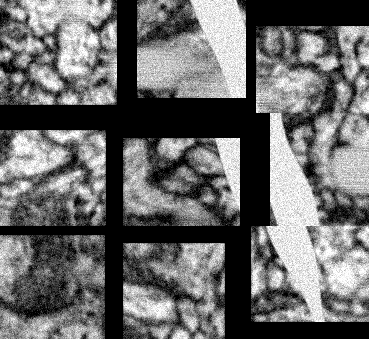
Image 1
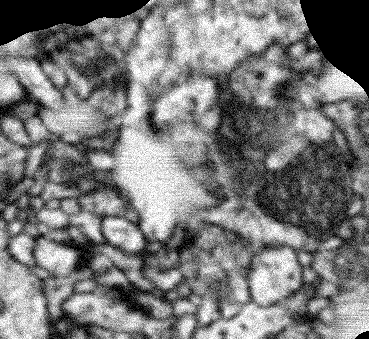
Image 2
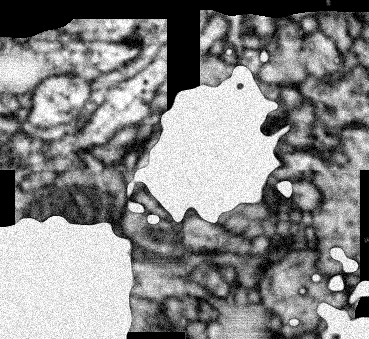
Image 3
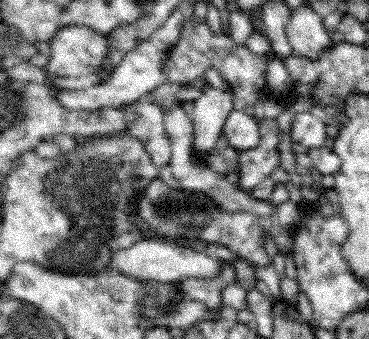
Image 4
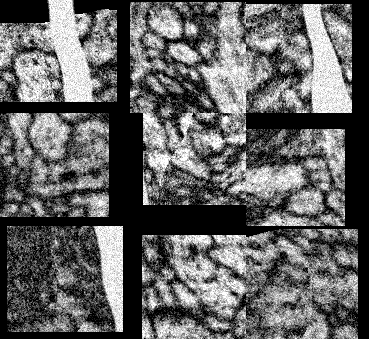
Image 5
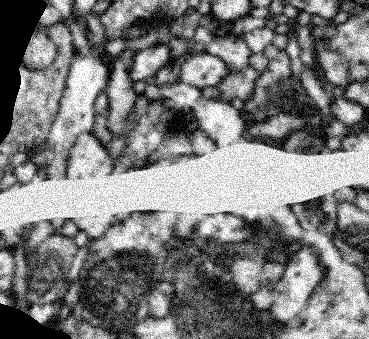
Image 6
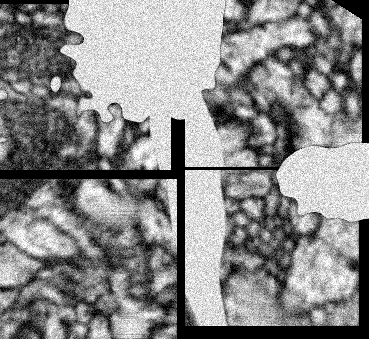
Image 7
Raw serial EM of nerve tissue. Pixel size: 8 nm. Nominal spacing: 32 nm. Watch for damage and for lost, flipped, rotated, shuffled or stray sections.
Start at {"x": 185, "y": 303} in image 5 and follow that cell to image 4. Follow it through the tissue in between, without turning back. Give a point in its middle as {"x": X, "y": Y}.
{"x": 305, "y": 308}

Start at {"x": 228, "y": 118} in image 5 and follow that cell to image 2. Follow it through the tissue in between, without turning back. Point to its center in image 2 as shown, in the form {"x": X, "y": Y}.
{"x": 122, "y": 232}

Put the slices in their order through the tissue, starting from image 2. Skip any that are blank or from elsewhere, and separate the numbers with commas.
2, 6, 7, 3, 4, 1, 5

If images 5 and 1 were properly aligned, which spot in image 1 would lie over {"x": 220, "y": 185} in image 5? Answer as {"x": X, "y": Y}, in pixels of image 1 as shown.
{"x": 220, "y": 218}

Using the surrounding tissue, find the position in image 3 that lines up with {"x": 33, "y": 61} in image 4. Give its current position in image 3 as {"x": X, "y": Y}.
{"x": 15, "y": 116}

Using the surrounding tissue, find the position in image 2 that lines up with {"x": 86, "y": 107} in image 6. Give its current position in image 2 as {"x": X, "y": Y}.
{"x": 245, "y": 320}

